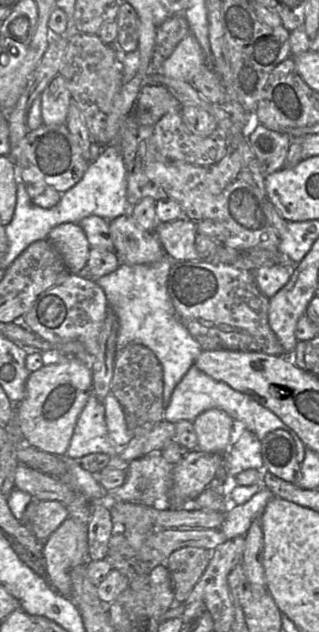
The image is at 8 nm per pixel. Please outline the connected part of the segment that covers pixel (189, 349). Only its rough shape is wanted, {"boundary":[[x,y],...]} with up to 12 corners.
{"boundary":[[171,257],[95,279],[119,321],[117,350],[152,350],[164,410],[202,352],[168,292]]}

